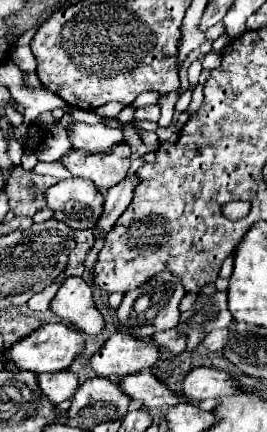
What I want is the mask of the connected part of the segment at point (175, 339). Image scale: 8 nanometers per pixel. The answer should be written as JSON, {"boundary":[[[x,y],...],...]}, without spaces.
{"boundary":[[[170,328],[170,330],[164,330],[164,332],[156,332],[152,336],[152,342],[164,350],[170,348],[172,354],[180,354],[182,350],[186,350],[186,340],[184,340],[184,334],[178,332],[178,328]]]}

